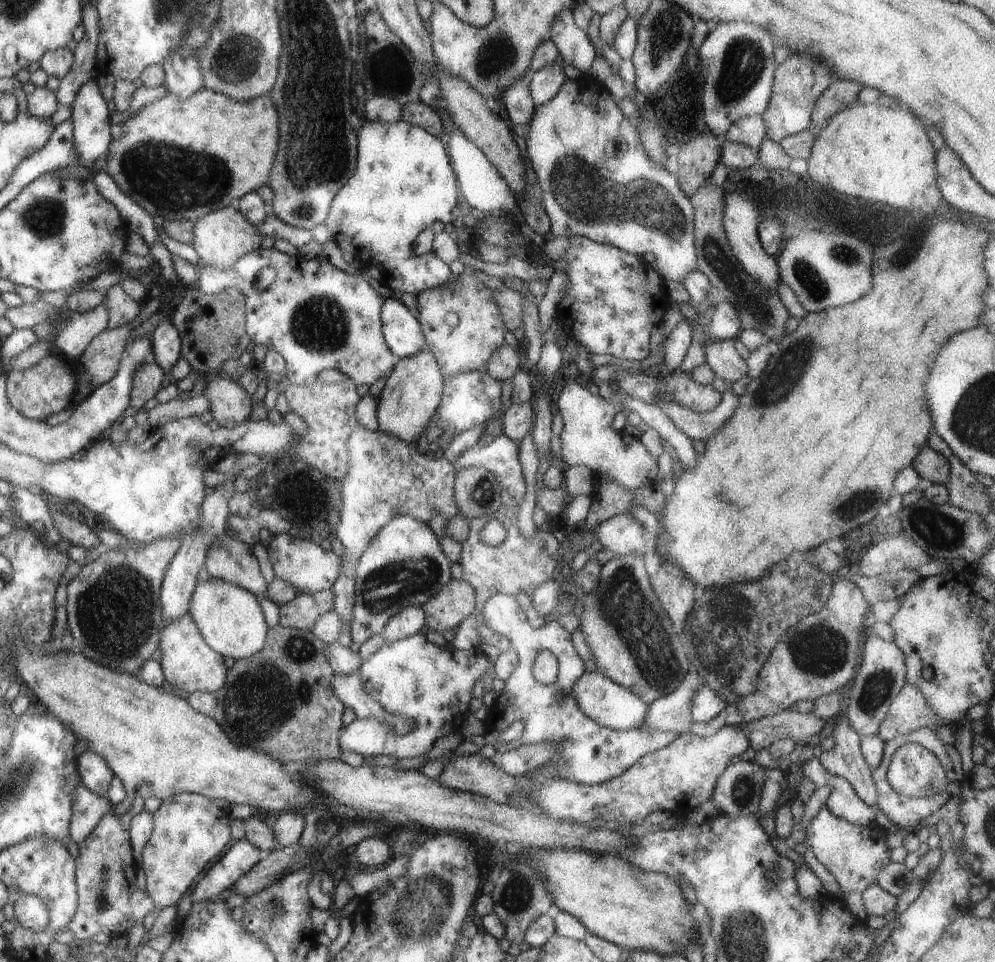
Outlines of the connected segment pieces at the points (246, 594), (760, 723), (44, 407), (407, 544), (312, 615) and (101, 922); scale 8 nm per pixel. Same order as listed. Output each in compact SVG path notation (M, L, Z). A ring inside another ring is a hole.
M206 574L203 581L197 579L188 600L187 612L199 629L205 644L222 657L231 656L235 661L246 659L259 652L266 639L268 626L254 594L223 579L213 578L209 574Z
M790 709L739 724L740 731L754 751L766 748L774 740L792 738L797 744L816 741L826 719Z
M52 344L52 354L23 370L11 369L4 380L4 396L19 414L34 421L45 419L63 408L72 409L74 374L77 368ZM61 356L61 357L57 357Z
M399 515L393 517L391 522L388 522L377 532L377 534L368 542L367 546L364 548L362 555L357 561L355 570L354 570L354 597L352 602L352 611L350 618L350 644L349 647L357 649L360 644L363 644L367 638L371 638L373 634L379 634L380 630L383 628L383 625L393 616L400 608L411 606L421 607L422 604L425 604L442 586L449 580L449 568L451 568L451 562L447 560L443 552L439 548L440 540L431 532L431 529L428 527L427 523L418 521L413 517L407 515Z
M330 589L295 595L278 606L278 624L290 629L309 631L311 623L318 616L332 610L333 595Z
M110 803L110 811L104 814L92 830L83 838L78 846L77 856L74 858L74 883L77 902L74 915L67 921L65 930L71 930L73 936L88 942L93 934L102 932L111 939L127 936L129 929L135 922L141 922L148 912L154 909L152 900L135 886L136 858L132 855L132 848L128 834L121 829L120 816L113 814L115 804Z

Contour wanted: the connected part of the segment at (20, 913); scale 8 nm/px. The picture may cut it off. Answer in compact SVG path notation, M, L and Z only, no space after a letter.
M19 895L12 902L12 911L15 922L23 928L39 932L45 928L47 922L47 909L37 895Z

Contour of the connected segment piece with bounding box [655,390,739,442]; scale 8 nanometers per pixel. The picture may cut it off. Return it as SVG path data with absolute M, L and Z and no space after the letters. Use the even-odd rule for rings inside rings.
M729 390L722 393L719 404L713 410L698 413L685 407L680 407L677 403L661 401L655 402L657 406L673 421L674 427L680 430L691 440L703 440L704 442L712 437L721 424L733 414L737 408L739 397Z

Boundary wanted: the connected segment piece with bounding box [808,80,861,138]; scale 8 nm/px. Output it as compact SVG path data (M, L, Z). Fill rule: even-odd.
M835 80L831 86L823 90L815 101L813 110L810 114L809 129L814 129L814 136L817 138L820 130L825 126L826 120L841 110L845 104L849 104L851 100L855 100L857 92L859 92L859 84L849 82L849 80Z

